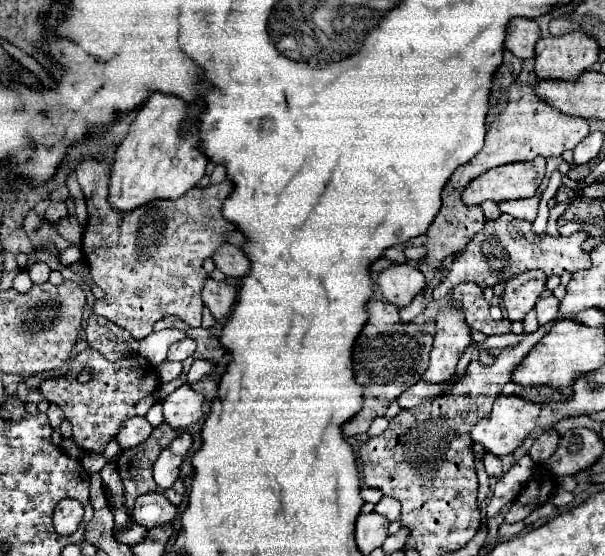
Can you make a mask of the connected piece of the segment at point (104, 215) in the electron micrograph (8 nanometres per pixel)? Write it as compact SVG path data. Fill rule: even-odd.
M109 146L105 154L85 158L77 164L77 180L85 194L89 224L83 238L83 256L89 264L93 282L105 290L105 298L95 302L93 312L109 318L111 322L127 328L133 338L143 340L153 332L153 324L167 314L179 316L191 328L201 326L201 288L203 280L207 280L207 272L203 270L203 260L213 256L219 246L227 244L227 236L237 230L237 224L223 218L223 202L233 192L233 184L225 178L219 184L209 184L205 188L195 186L187 194L177 200L151 200L135 210L121 212L109 206L109 176L115 160L117 146Z

